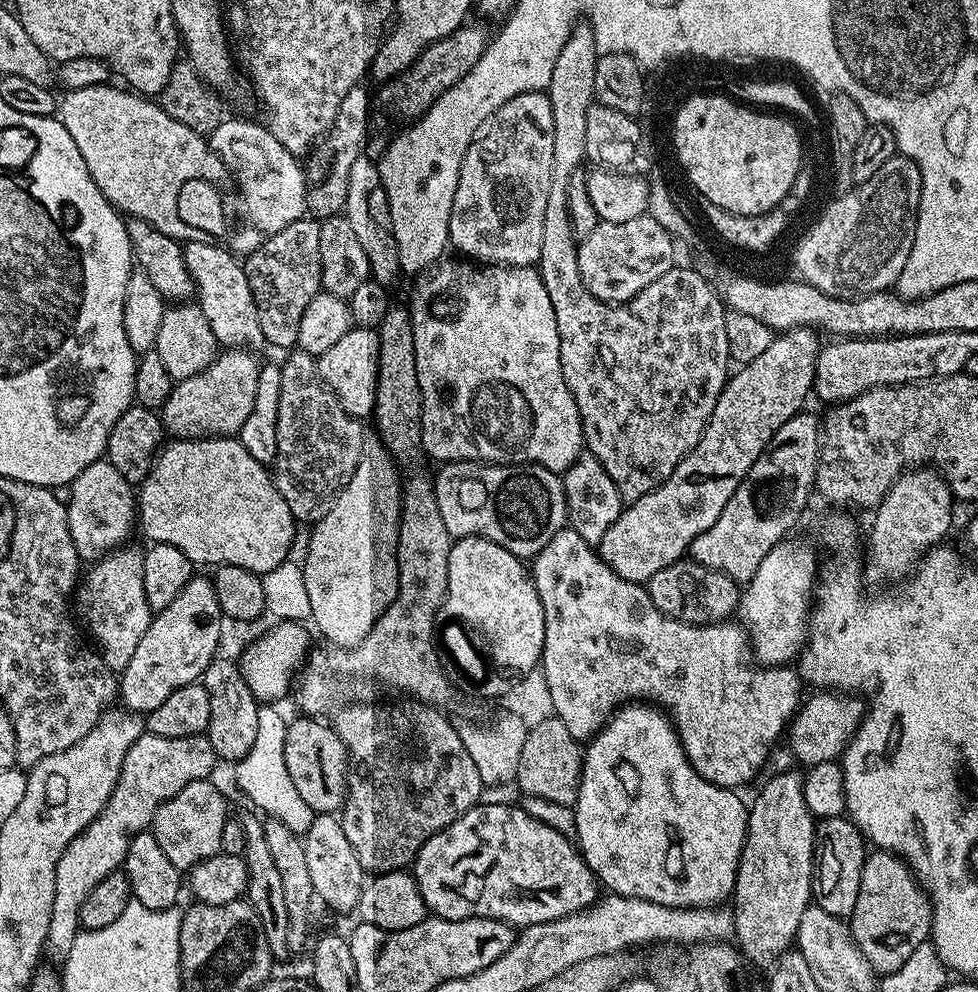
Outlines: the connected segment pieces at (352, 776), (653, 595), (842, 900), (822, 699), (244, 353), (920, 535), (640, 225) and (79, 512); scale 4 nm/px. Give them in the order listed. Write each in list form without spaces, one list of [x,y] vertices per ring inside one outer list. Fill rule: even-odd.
[[[411,698],[401,699],[401,704],[364,704],[361,708],[356,708],[357,706],[345,706],[335,713],[334,716],[334,727],[338,738],[342,740],[348,751],[348,795],[344,798],[344,807],[340,809],[338,813],[338,819],[342,830],[346,834],[346,838],[350,838],[350,846],[354,846],[354,854],[358,854],[358,862],[364,867],[365,873],[368,874],[379,874],[381,872],[398,872],[407,869],[409,865],[415,861],[416,851],[430,839],[434,834],[438,834],[446,826],[450,826],[455,822],[459,816],[466,814],[466,810],[470,810],[475,806],[475,804],[481,803],[482,796],[480,796],[480,791],[485,791],[486,785],[484,784],[482,778],[479,777],[477,767],[474,766],[473,759],[470,758],[469,751],[466,750],[466,746],[462,744],[462,739],[459,738],[459,730],[455,723],[447,720],[443,716],[441,709],[439,707],[430,704],[421,704],[419,700],[413,700]]]
[[[685,558],[658,570],[646,582],[650,602],[658,606],[664,616],[683,624],[719,624],[740,607],[741,585],[718,570],[710,570],[697,560]]]
[[[847,815],[823,817],[816,826],[814,845],[814,904],[828,914],[851,917],[854,902],[858,902],[865,855],[866,841],[853,820]]]
[[[816,690],[811,693],[813,696],[803,701],[792,718],[790,725],[786,730],[786,742],[788,738],[788,748],[792,751],[792,756],[803,766],[821,764],[831,760],[839,761],[844,754],[844,748],[852,741],[853,734],[856,733],[856,727],[864,719],[866,704],[859,695],[841,694],[836,690]]]
[[[229,348],[221,351],[206,370],[185,380],[175,381],[170,398],[166,398],[158,415],[162,428],[169,437],[182,440],[198,440],[206,436],[239,437],[242,426],[254,406],[254,394],[258,391],[261,365],[251,351]]]
[[[916,466],[911,470],[905,470],[892,482],[884,501],[877,504],[874,509],[876,517],[872,520],[872,533],[868,536],[869,546],[866,546],[866,559],[862,564],[865,581],[884,580],[887,576],[903,577],[928,549],[937,547],[943,541],[940,539],[952,528],[952,504],[954,505],[954,497],[951,488],[948,487],[948,481],[935,467]]]
[[[652,214],[638,218],[630,218],[630,222],[600,222],[590,234],[579,241],[576,249],[578,254],[578,270],[582,274],[582,282],[590,294],[605,302],[623,302],[634,298],[654,278],[662,278],[666,270],[674,266],[674,236],[667,232]]]
[[[101,458],[90,463],[71,481],[71,500],[66,505],[67,525],[75,552],[84,562],[95,562],[121,547],[136,526],[138,502],[128,480],[115,470],[112,463]]]

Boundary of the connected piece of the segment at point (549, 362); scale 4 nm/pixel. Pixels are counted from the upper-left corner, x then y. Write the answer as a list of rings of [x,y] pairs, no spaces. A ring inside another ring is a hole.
[[[444,258],[433,264],[417,279],[421,280],[417,282],[416,289],[412,292],[412,304],[410,303],[414,358],[420,387],[420,433],[425,453],[429,457],[433,456],[434,459],[440,460],[439,462],[470,460],[485,464],[537,464],[546,470],[562,474],[582,455],[586,445],[574,394],[570,394],[566,386],[566,378],[562,378],[558,322],[554,318],[554,306],[550,306],[550,294],[546,294],[546,286],[542,282],[539,271],[532,266],[477,266],[475,263],[465,262],[460,258],[448,259]],[[439,296],[449,296],[450,299],[456,300],[456,313],[453,316],[432,316],[428,304],[434,303]]]

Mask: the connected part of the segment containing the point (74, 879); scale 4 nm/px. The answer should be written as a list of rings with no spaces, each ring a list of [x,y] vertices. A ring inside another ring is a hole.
[[[145,734],[137,738],[134,746],[126,754],[120,767],[118,782],[98,818],[74,838],[62,850],[62,858],[56,863],[54,874],[54,910],[50,914],[50,930],[46,945],[47,959],[63,962],[70,954],[70,946],[74,946],[74,938],[81,931],[80,911],[82,902],[106,874],[117,871],[126,858],[126,850],[130,850],[130,842],[139,832],[151,825],[154,814],[162,802],[174,798],[182,786],[190,786],[190,782],[207,780],[213,774],[218,757],[214,746],[210,746],[207,735],[190,738],[158,738]]]

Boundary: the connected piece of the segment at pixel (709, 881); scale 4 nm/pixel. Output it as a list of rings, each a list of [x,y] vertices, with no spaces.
[[[628,704],[621,706],[612,713],[612,717],[604,723],[603,728],[587,741],[582,752],[580,766],[580,785],[574,805],[575,831],[574,840],[580,849],[580,855],[590,866],[590,870],[601,885],[604,884],[609,893],[617,896],[629,896],[630,898],[642,898],[650,902],[658,902],[662,906],[671,908],[714,908],[723,905],[731,897],[736,889],[736,875],[740,865],[740,855],[744,849],[744,839],[748,833],[749,805],[744,804],[739,791],[723,788],[717,784],[706,782],[694,770],[692,763],[688,761],[688,755],[684,753],[684,747],[680,736],[672,726],[671,720],[663,711],[654,706],[644,704]]]

